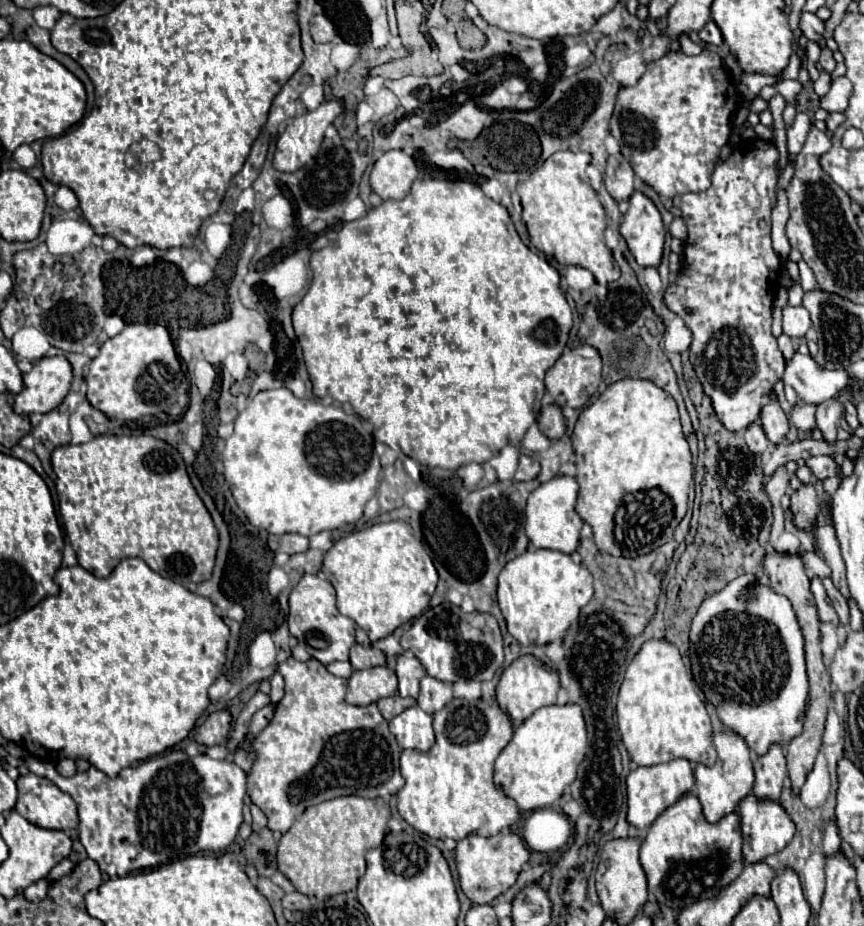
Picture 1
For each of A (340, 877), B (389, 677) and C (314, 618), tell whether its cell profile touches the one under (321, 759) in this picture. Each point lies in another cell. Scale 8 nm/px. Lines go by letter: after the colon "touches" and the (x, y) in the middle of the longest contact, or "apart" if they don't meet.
A: touches (330, 799)
B: touches (352, 703)
C: touches (318, 660)

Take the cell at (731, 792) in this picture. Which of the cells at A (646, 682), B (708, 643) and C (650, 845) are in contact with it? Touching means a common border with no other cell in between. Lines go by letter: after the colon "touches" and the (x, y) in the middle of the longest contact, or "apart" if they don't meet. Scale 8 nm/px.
A: touches (716, 755)
B: touches (742, 738)
C: touches (703, 812)

